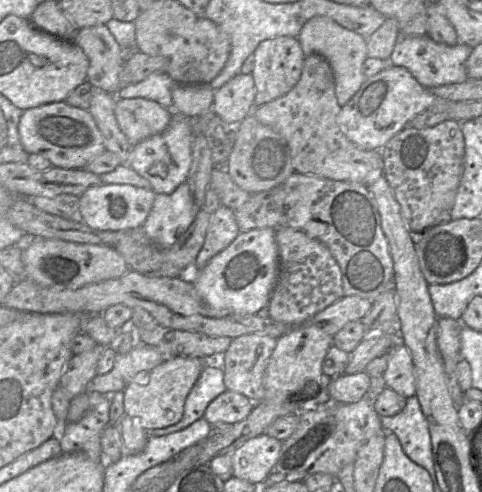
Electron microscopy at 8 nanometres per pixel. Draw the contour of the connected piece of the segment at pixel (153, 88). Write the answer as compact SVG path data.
M151 74L146 79L122 87L116 98L144 98L173 110L172 89L176 83L167 74Z

